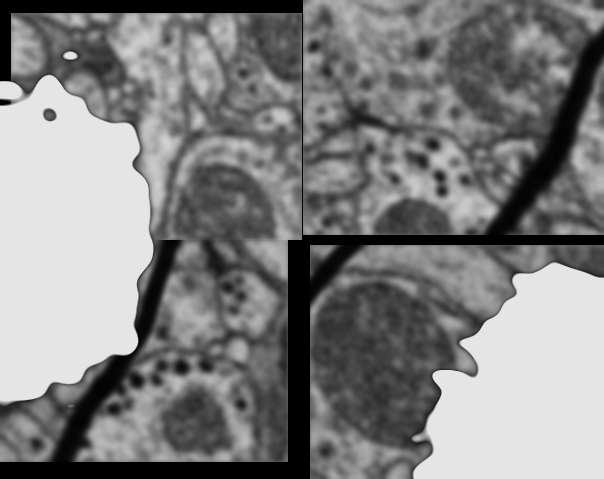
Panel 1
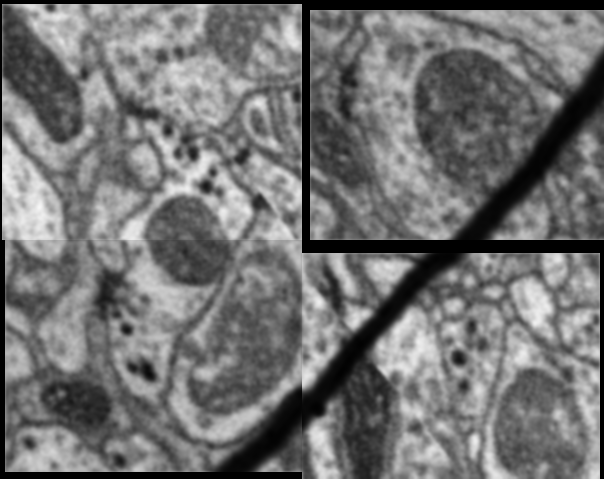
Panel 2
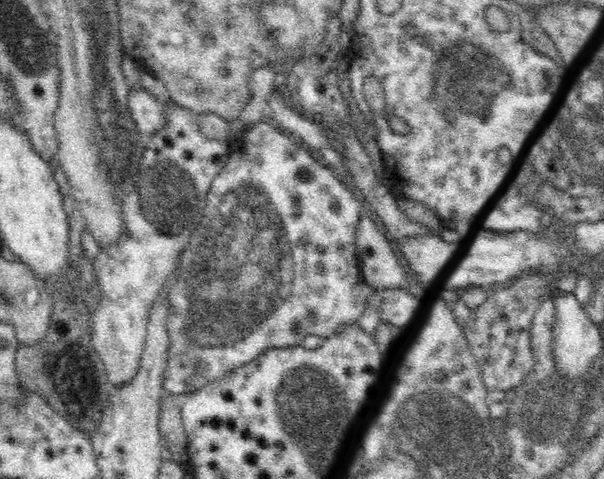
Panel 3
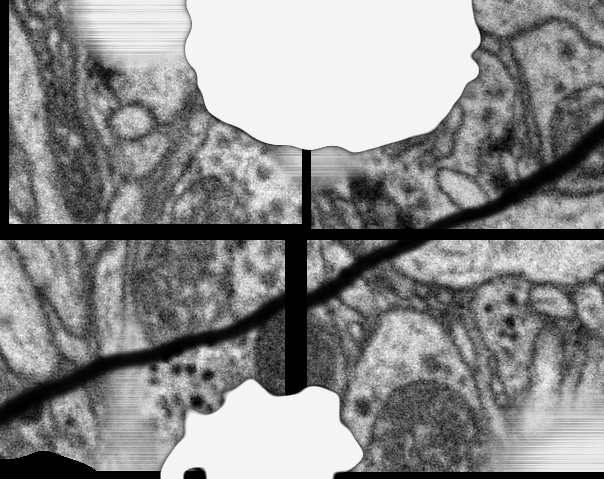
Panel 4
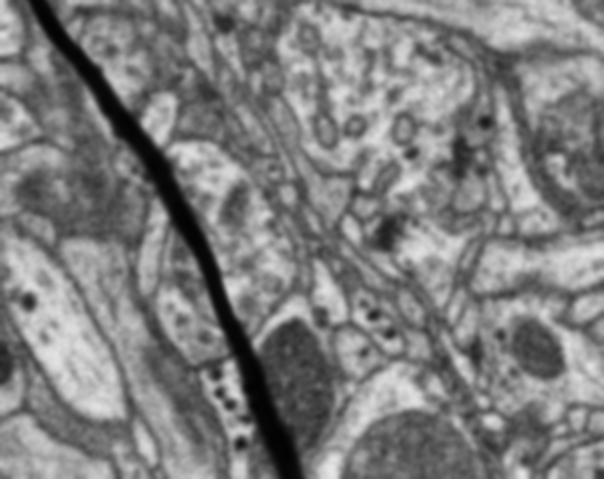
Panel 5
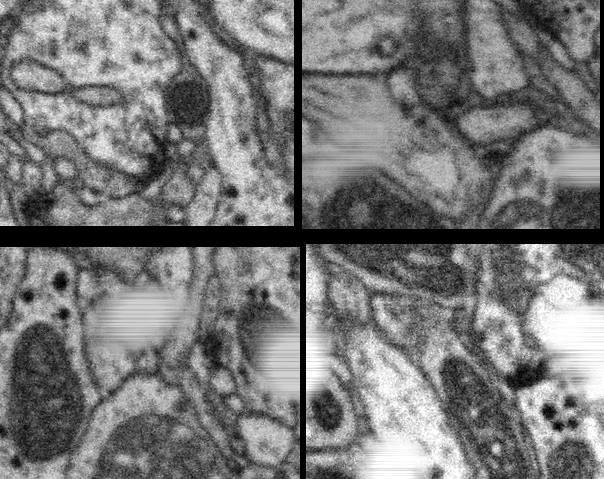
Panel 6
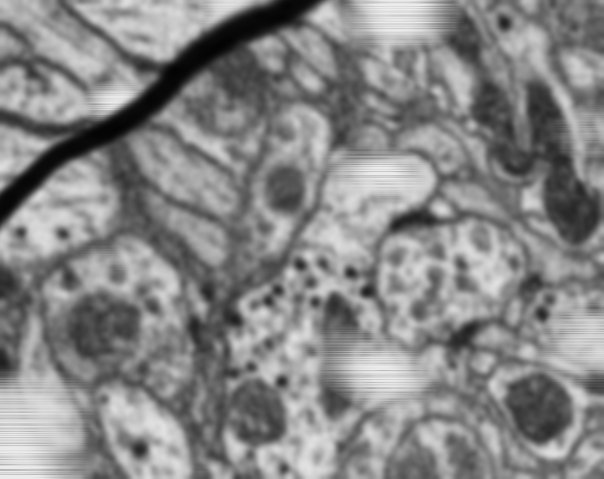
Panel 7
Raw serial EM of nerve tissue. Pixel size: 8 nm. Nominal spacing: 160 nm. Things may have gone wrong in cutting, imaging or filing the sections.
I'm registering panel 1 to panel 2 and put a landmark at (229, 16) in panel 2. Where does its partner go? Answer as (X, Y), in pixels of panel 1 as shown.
(482, 54)

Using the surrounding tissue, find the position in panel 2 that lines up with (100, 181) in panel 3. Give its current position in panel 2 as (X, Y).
(118, 234)

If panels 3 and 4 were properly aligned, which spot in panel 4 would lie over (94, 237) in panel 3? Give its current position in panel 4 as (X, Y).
(34, 262)

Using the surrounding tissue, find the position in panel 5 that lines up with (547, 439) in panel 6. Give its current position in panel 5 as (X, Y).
(241, 409)

